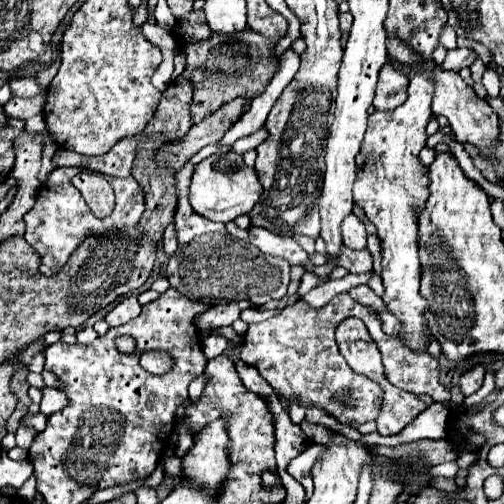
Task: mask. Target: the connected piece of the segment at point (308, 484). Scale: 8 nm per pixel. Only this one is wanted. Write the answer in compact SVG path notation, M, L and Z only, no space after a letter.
M311 443L307 447L307 451L303 451L301 455L297 455L295 459L291 459L287 471L291 477L295 477L307 491L307 499L311 497L313 493L313 477L311 477L311 469L313 465L323 457L325 453L325 445L317 445L317 443Z

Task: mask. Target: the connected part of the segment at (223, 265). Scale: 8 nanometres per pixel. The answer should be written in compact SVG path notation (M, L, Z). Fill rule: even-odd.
M212 143L205 146L198 153L193 155L187 165L175 175L175 189L179 193L177 197L177 211L175 211L175 231L177 231L177 241L179 241L179 249L177 253L169 259L167 265L167 279L171 283L173 289L181 291L185 297L189 297L191 301L203 301L205 305L219 305L219 303L231 303L233 301L241 301L241 299L249 299L253 305L265 305L271 299L281 299L287 291L289 285L289 263L281 257L273 257L273 255L265 255L259 253L259 249L255 249L251 243L239 241L229 235L229 231L225 229L223 223L215 223L215 221L207 221L207 217L199 217L199 213L195 213L195 209L191 209L191 203L187 199L187 185L191 179L191 169L197 163L200 163L207 157L217 153L227 153L232 150L231 146L221 145L221 143Z

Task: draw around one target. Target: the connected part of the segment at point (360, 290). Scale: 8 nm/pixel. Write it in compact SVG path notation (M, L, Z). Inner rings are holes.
M360 284L349 291L355 301L373 307L377 312L388 312L381 297L377 296L367 284Z

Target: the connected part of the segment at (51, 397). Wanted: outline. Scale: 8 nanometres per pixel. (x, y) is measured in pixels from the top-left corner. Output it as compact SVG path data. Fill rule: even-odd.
M43 387L41 391L43 391L43 399L41 399L39 407L41 407L43 415L51 415L51 413L55 413L67 405L67 397L63 393L59 393L57 389Z

